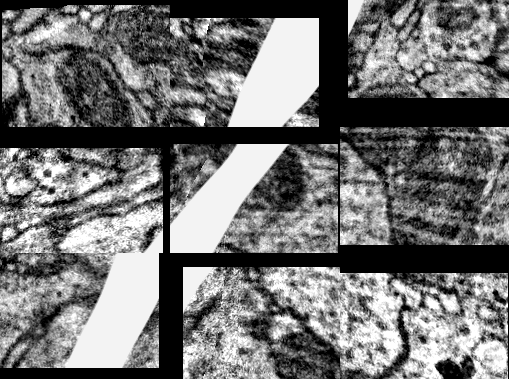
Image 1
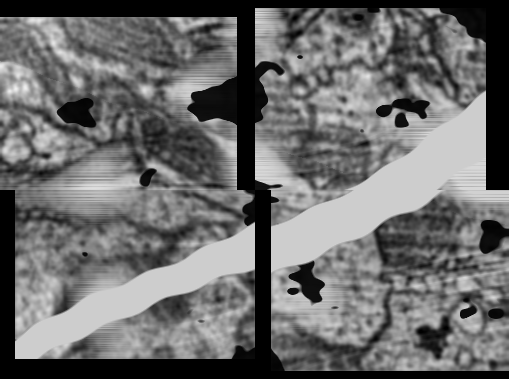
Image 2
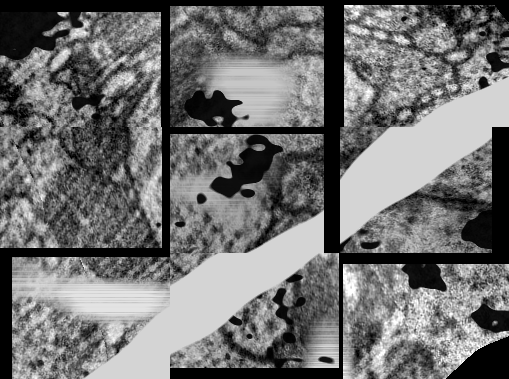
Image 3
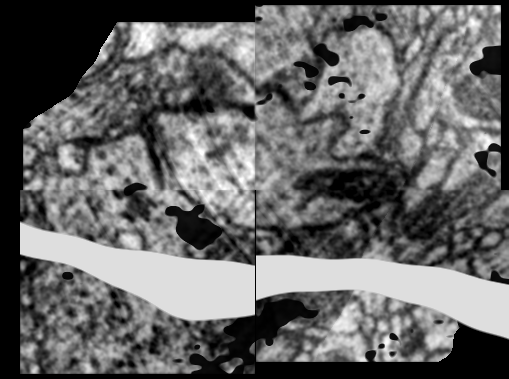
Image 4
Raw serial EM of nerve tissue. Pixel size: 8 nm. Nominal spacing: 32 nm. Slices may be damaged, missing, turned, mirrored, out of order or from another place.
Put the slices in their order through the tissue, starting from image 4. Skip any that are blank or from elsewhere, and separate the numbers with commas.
4, 1, 2, 3

